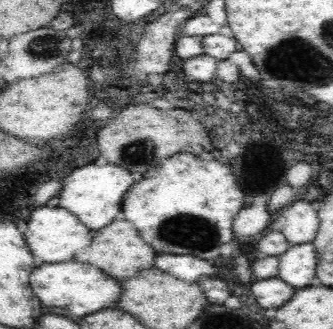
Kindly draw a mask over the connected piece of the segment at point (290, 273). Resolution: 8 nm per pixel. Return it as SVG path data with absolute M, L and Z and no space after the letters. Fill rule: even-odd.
M313 242L291 245L278 258L278 277L282 281L291 283L297 289L303 289L311 283L316 284L317 252L315 252Z

